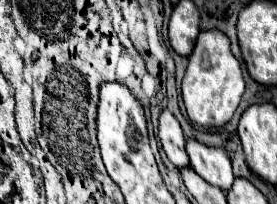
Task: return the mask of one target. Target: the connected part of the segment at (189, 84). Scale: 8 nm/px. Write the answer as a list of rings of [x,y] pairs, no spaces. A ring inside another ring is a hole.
[[[221,30],[201,32],[189,56],[189,66],[181,84],[181,94],[183,94],[189,120],[203,128],[225,126],[231,120],[233,112],[237,110],[243,90],[245,90],[243,72],[241,72],[239,60],[231,54],[229,38]]]

